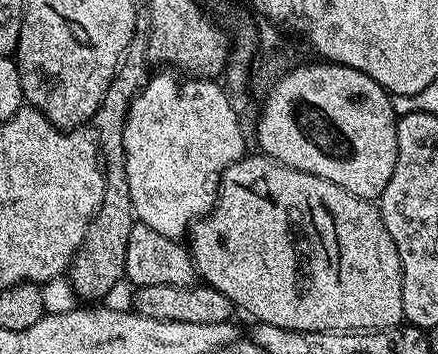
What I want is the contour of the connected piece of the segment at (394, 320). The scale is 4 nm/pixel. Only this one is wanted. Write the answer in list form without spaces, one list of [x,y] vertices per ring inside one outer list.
[[[246,155],[241,160],[236,161],[231,167],[227,167],[227,171],[221,176],[221,186],[217,188],[217,201],[213,205],[212,211],[201,218],[200,221],[192,222],[191,228],[187,234],[187,248],[190,255],[193,257],[193,266],[197,268],[198,278],[204,284],[211,286],[215,291],[219,291],[223,295],[227,295],[227,299],[238,310],[241,309],[245,313],[250,313],[254,318],[254,322],[263,325],[274,325],[275,327],[283,327],[291,331],[343,331],[344,333],[351,333],[354,331],[368,331],[371,329],[393,329],[399,324],[402,324],[405,312],[403,311],[403,283],[401,282],[401,260],[399,259],[399,251],[395,247],[395,243],[391,239],[391,235],[387,235],[387,227],[381,218],[381,210],[372,200],[364,197],[356,197],[347,191],[343,191],[343,187],[339,187],[335,183],[327,183],[327,179],[319,179],[319,175],[311,175],[303,171],[295,171],[286,165],[280,165],[278,161],[273,161],[264,155]]]

